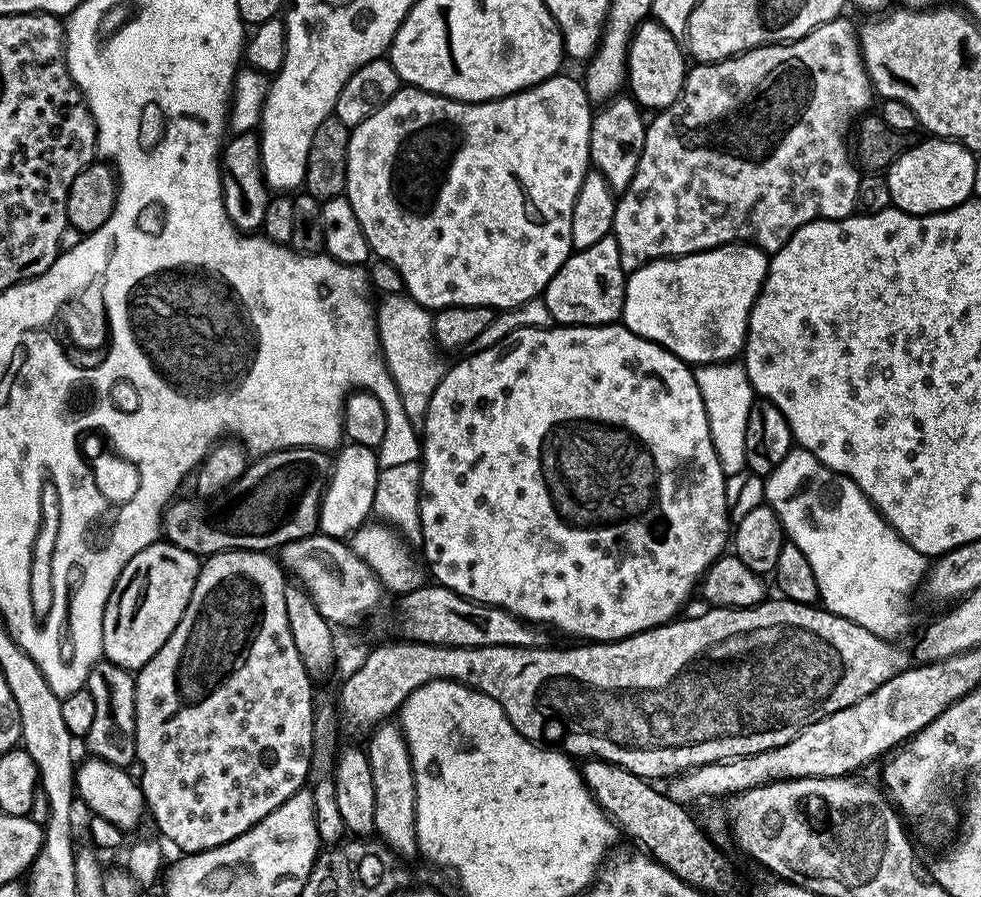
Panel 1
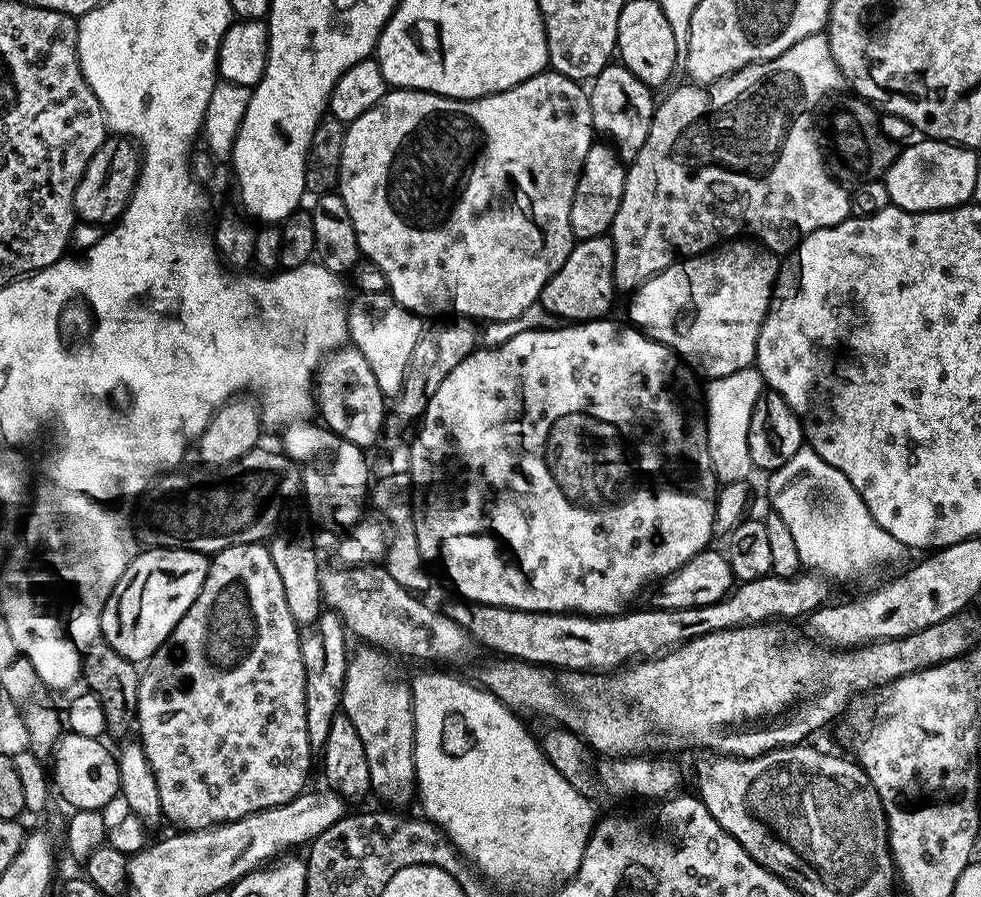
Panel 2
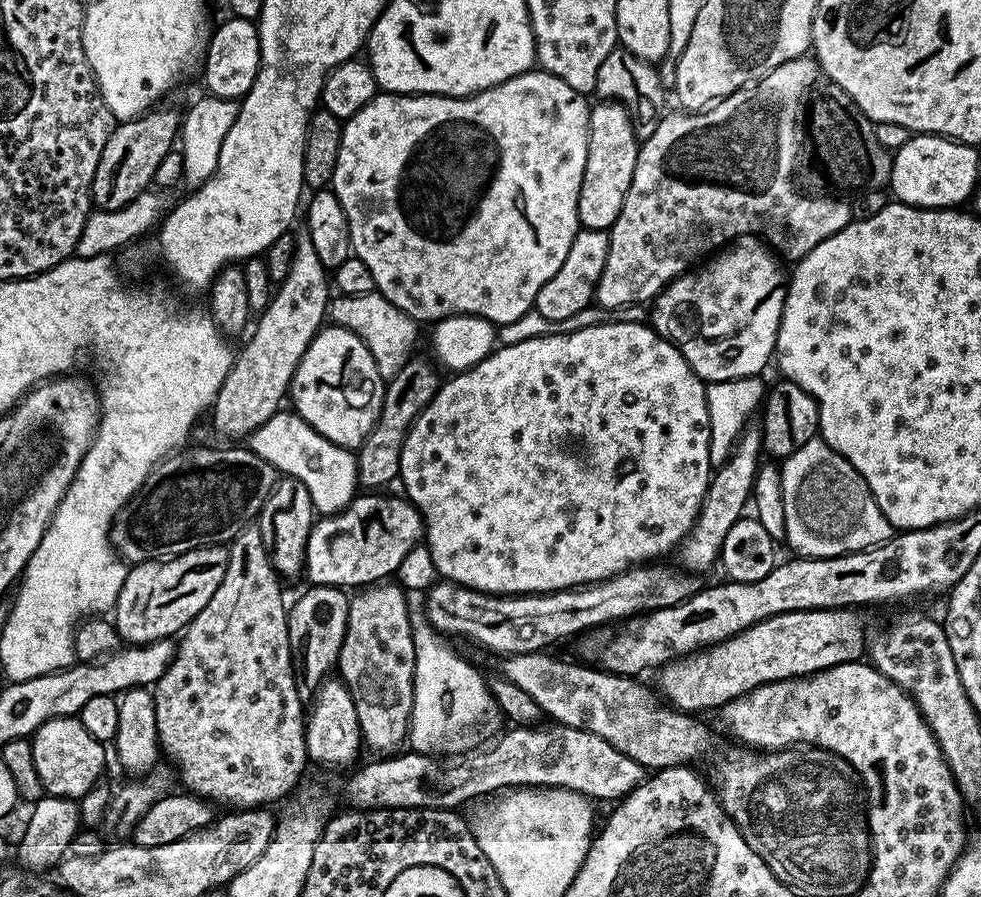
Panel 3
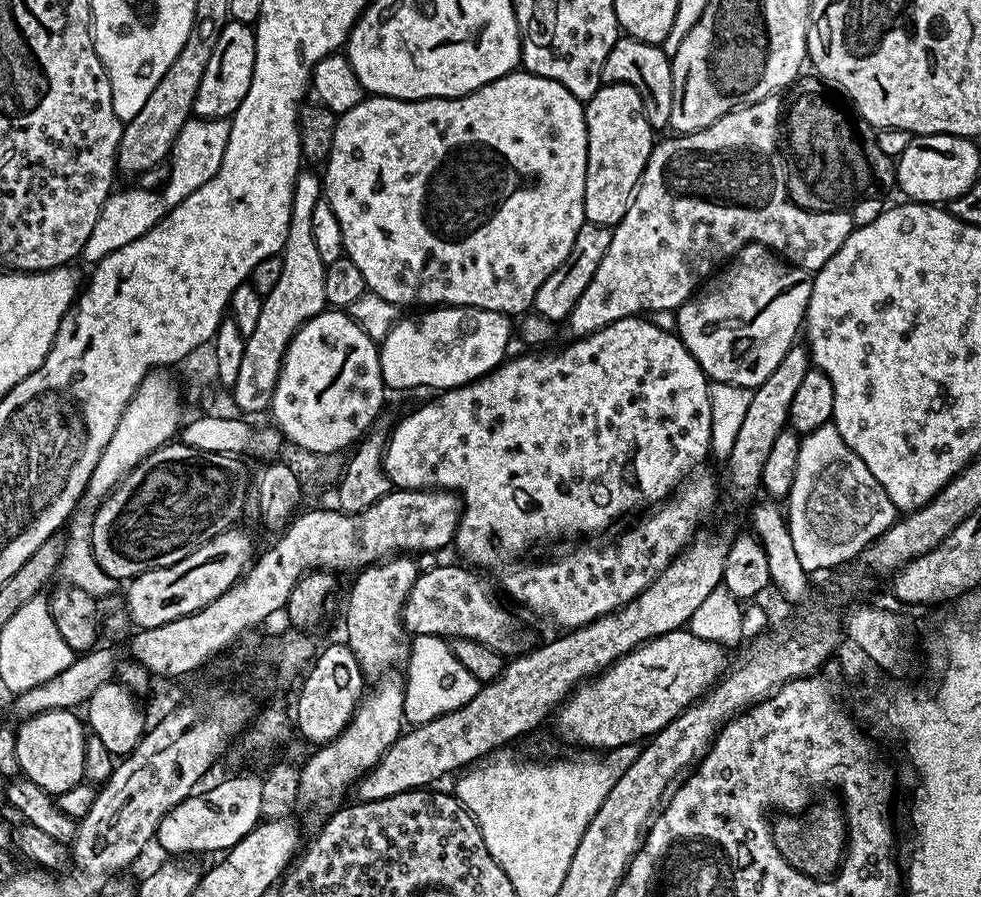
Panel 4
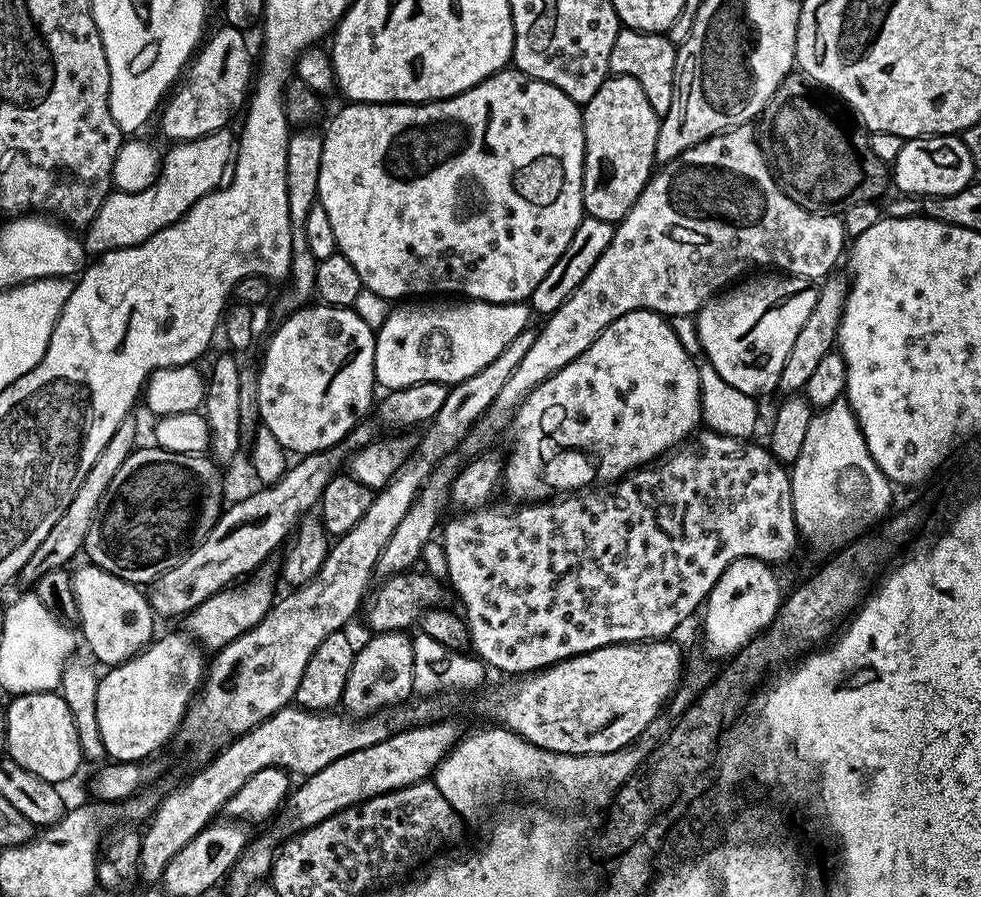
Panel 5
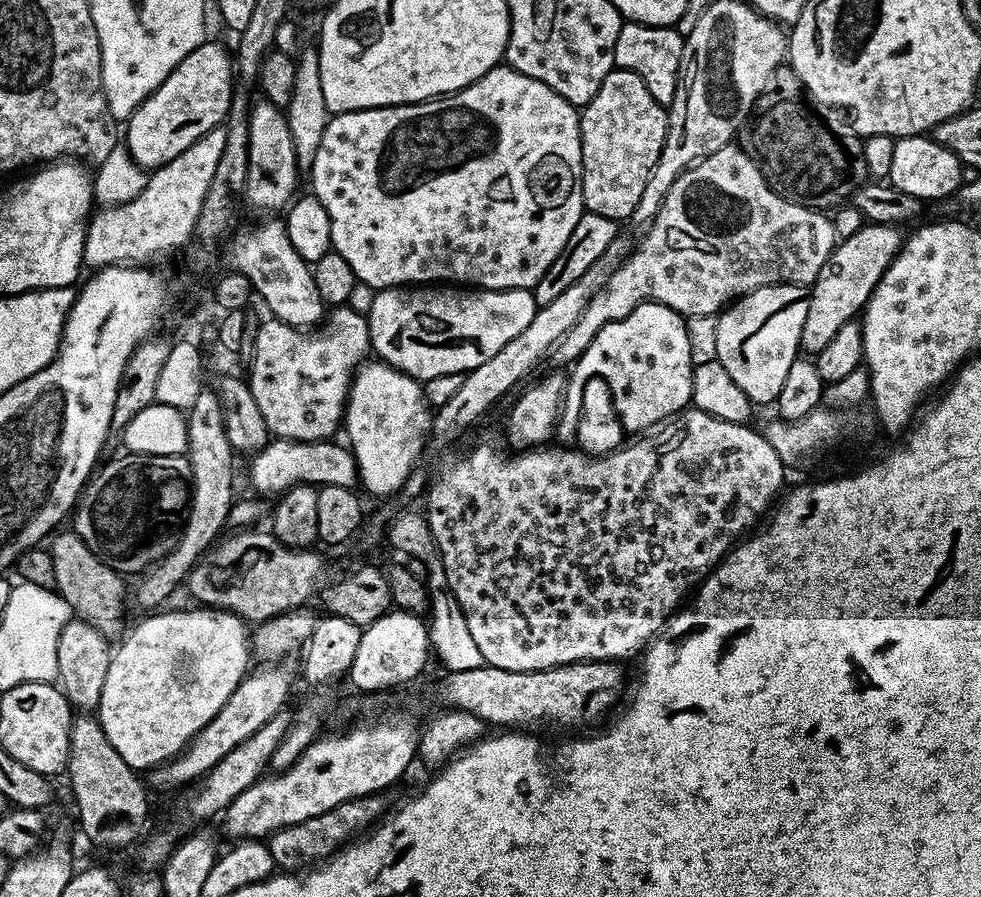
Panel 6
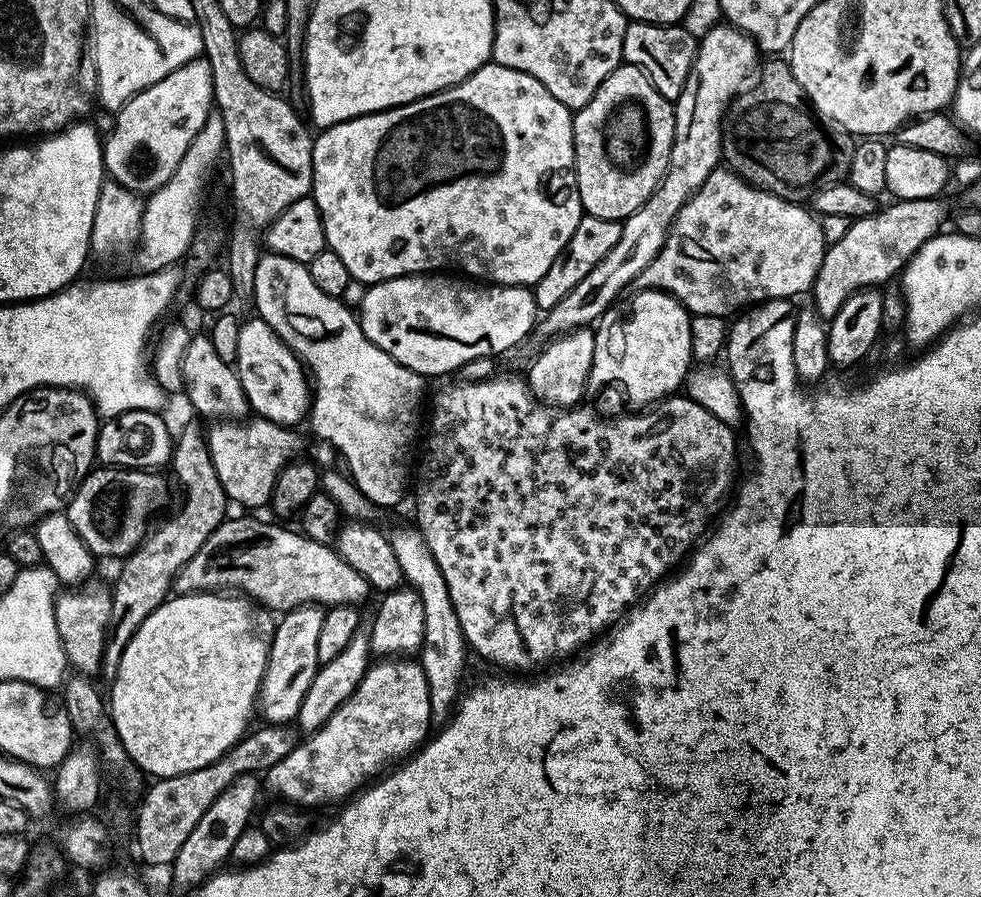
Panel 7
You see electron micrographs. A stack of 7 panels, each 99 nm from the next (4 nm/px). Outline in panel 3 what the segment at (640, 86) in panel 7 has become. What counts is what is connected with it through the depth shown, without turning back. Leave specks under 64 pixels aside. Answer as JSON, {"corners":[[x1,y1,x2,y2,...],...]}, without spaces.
{"corners":[[615,100,593,103,588,114,586,170,582,174,582,186,578,190,578,218,583,227,611,229,618,214,622,214,622,202,626,202,639,153,640,144,636,139,632,115]]}

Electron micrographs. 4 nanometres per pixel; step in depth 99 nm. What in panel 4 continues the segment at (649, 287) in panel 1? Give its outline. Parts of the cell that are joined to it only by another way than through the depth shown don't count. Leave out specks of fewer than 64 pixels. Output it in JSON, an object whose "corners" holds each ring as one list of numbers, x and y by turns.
{"corners":[[745,244,744,247,738,249,736,255,732,257,727,267,723,270,717,271,715,275,707,281,706,287,703,291,693,296,692,299,685,302,685,304,681,304,679,308,675,309,675,333,680,337,681,342,690,350,690,354,698,362,698,366,704,371,704,375,708,377,709,381,730,383,734,386,753,389,758,387,762,382,766,382,766,378,770,378,770,374,777,368,778,362,782,362,782,358,786,358,786,354,797,343,796,332,798,336,804,323,804,310,810,302,811,289,812,276,805,268,794,267,793,264,789,264,787,260,777,256,772,249,765,248,762,244]]}

